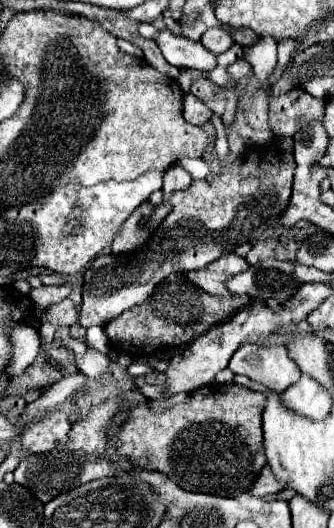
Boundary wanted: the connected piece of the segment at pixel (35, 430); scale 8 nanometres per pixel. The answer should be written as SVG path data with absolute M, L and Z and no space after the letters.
M54 411L40 421L30 421L22 433L22 449L28 453L50 451L52 441L64 443L66 433L70 429L70 421L64 411Z

